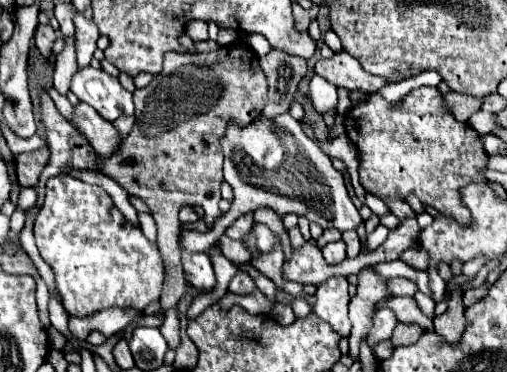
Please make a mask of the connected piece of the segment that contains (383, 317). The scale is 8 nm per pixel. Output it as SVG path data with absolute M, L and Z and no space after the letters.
M388 307L378 309L372 315L372 329L370 329L370 337L368 337L370 347L374 347L376 343L380 343L384 339L390 339L396 323L398 323L398 319L396 319L396 315Z

